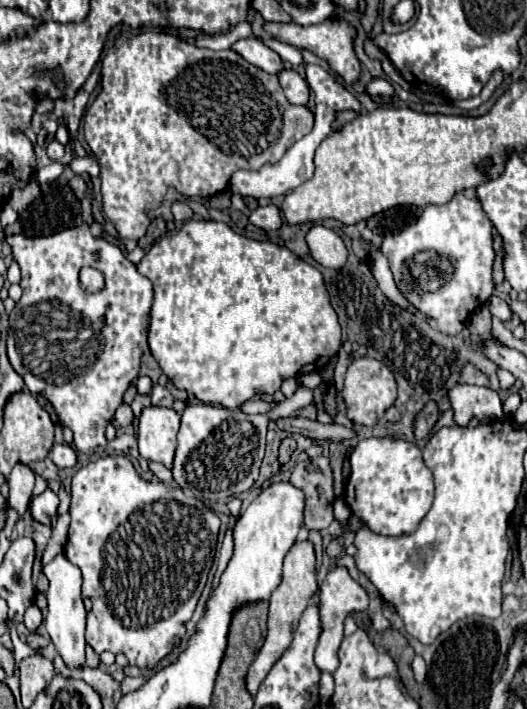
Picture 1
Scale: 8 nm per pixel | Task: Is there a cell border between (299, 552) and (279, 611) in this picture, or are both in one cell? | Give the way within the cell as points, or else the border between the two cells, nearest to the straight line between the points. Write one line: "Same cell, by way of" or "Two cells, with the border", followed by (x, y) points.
Same cell, by way of (282, 611)

